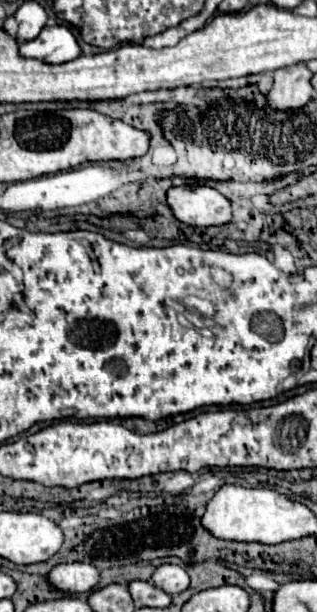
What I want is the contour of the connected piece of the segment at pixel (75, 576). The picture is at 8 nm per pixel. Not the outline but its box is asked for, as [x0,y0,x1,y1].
[48,563,100,593]

